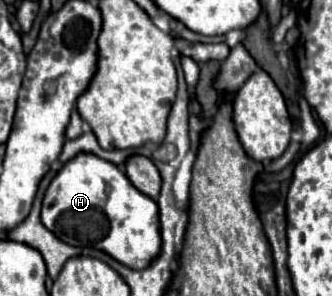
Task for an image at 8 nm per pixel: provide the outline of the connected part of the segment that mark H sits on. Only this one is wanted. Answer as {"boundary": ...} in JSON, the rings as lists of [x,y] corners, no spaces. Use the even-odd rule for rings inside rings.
{"boundary":[[[90,153],[70,159],[52,179],[44,203],[42,223],[64,243],[100,249],[132,269],[144,269],[160,253],[158,203],[140,193],[118,165]]]}

